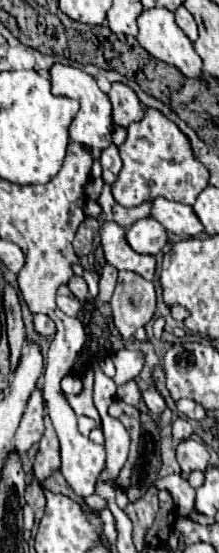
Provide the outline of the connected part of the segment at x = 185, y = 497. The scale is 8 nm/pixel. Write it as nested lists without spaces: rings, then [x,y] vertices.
[[[168,475],[168,477],[156,480],[153,486],[158,490],[165,489],[172,495],[172,499],[174,499],[176,509],[178,509],[180,515],[186,515],[186,513],[190,513],[194,509],[194,497],[196,497],[196,493],[194,493],[194,489],[190,487],[190,483],[184,477],[180,477],[180,475]]]

